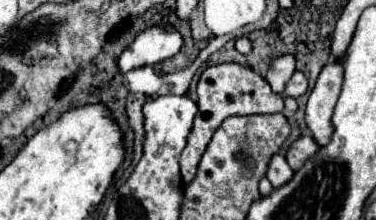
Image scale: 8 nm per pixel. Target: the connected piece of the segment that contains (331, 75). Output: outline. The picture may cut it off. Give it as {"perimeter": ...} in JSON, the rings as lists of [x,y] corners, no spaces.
{"perimeter":[[[333,61],[323,67],[311,95],[307,101],[307,111],[305,111],[305,123],[311,129],[311,135],[319,147],[327,145],[333,135],[333,109],[341,93],[341,83],[343,83],[343,63]]]}

